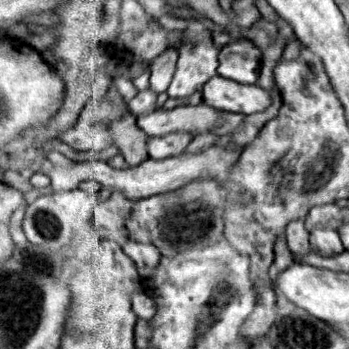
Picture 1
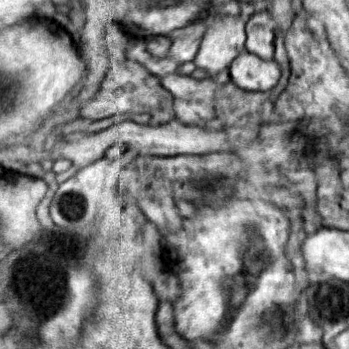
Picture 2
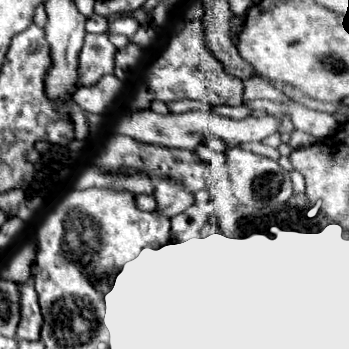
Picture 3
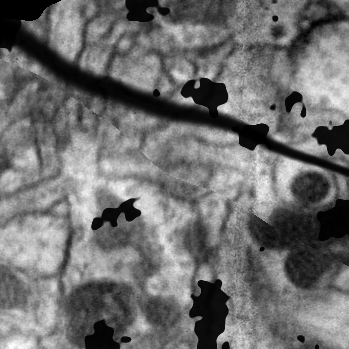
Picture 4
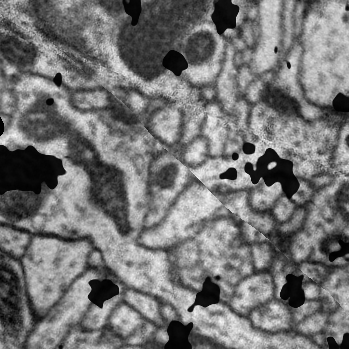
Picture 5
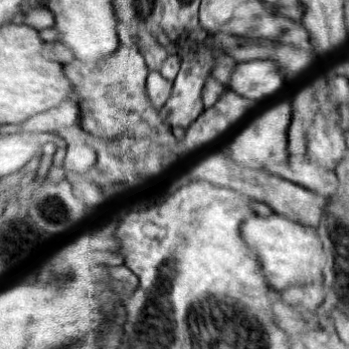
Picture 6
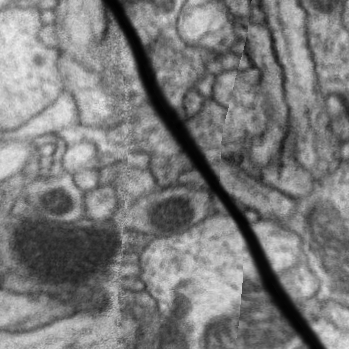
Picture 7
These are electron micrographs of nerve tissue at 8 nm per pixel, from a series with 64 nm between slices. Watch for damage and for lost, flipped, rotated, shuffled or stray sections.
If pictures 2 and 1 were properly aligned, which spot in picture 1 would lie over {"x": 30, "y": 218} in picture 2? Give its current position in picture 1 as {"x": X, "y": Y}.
{"x": 0, "y": 230}

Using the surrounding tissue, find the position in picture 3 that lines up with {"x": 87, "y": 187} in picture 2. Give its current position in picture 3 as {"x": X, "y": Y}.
{"x": 247, "y": 172}

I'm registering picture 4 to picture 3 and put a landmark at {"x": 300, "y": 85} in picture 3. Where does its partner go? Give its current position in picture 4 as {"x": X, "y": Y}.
{"x": 340, "y": 112}

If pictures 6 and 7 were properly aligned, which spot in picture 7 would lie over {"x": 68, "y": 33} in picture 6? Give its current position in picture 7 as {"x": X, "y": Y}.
{"x": 68, "y": 14}

